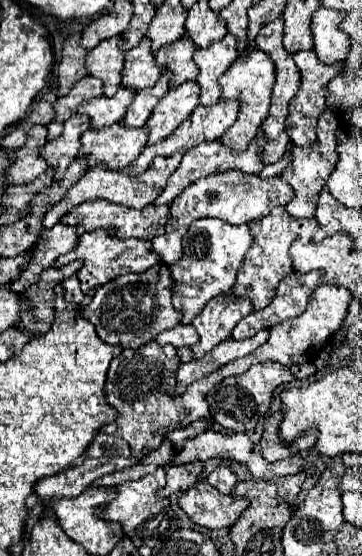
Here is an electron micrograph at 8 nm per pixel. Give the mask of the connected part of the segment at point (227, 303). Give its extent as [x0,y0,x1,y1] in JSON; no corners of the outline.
[192,292,250,358]

